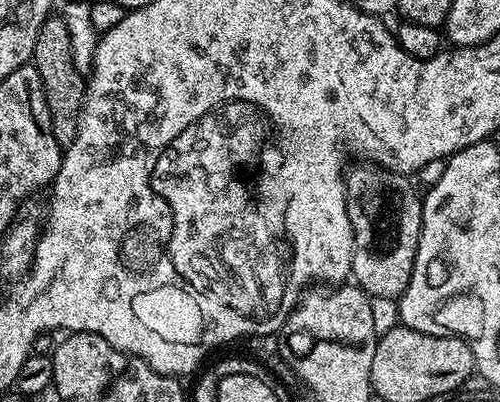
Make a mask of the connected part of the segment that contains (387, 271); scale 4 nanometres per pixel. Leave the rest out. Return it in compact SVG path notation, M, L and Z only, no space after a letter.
M370 166L354 167L344 175L348 221L354 238L350 269L353 282L367 295L394 301L408 289L412 277L422 232L422 199L419 188L410 184L405 174Z

